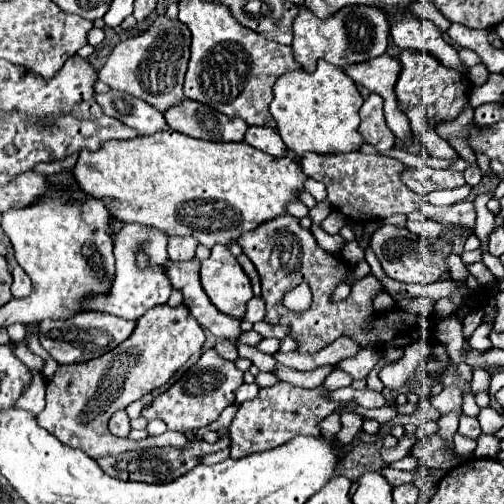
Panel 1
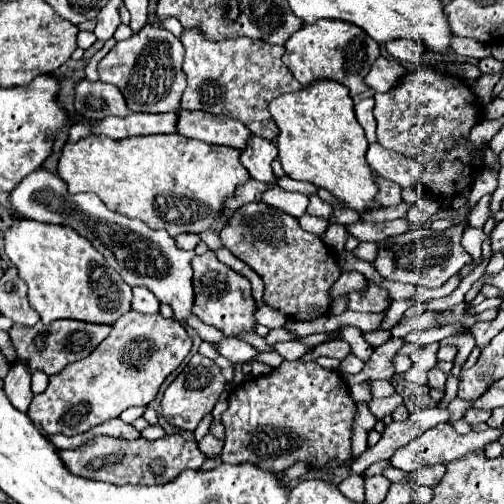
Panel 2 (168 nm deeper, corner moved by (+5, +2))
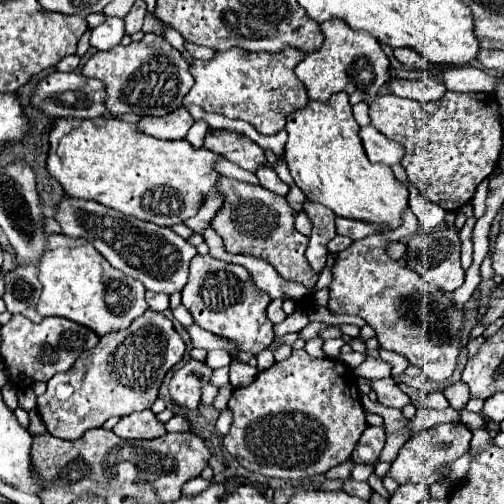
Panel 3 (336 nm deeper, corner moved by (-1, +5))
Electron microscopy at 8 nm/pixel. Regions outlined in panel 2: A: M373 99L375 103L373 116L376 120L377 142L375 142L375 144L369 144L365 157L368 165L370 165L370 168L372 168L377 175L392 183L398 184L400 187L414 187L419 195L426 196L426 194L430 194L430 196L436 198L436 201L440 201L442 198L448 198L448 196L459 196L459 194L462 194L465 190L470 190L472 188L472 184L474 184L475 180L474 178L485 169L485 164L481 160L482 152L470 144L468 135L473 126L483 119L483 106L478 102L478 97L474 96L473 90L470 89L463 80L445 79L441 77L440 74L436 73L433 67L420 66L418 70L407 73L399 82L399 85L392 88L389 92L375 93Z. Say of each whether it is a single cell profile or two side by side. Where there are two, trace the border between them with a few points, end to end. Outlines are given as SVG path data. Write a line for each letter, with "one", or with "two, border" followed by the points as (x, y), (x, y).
A: two, border (377, 141), (388, 150), (399, 151), (416, 161), (422, 169), (422, 173), (414, 187)

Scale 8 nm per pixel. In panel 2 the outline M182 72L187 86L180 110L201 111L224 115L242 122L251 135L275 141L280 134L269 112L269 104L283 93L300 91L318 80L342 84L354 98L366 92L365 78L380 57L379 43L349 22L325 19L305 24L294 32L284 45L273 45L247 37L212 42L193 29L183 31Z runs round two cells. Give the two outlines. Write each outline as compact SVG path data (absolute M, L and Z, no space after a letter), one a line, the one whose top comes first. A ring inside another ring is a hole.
M325 19L315 24L305 24L294 32L283 46L284 65L303 87L311 86L318 80L332 80L348 88L352 98L368 90L366 75L380 57L379 43L368 37L364 30L355 24L340 20Z
M197 29L183 31L180 39L182 45L184 45L182 72L186 77L187 83L181 98L180 110L224 115L245 124L251 135L265 138L265 140L275 141L280 134L280 130L270 115L270 102L283 93L300 91L303 87L300 82L292 77L292 73L284 65L282 56L285 51L285 46L268 44L264 42L264 40L247 37L212 42L204 38Z

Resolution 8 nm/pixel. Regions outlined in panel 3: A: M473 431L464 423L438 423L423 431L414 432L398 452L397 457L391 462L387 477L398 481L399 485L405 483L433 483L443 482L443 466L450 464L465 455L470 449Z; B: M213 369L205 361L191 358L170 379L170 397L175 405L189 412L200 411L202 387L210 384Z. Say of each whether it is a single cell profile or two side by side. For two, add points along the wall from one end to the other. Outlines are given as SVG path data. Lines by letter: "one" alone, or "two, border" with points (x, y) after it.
A: one
B: one

